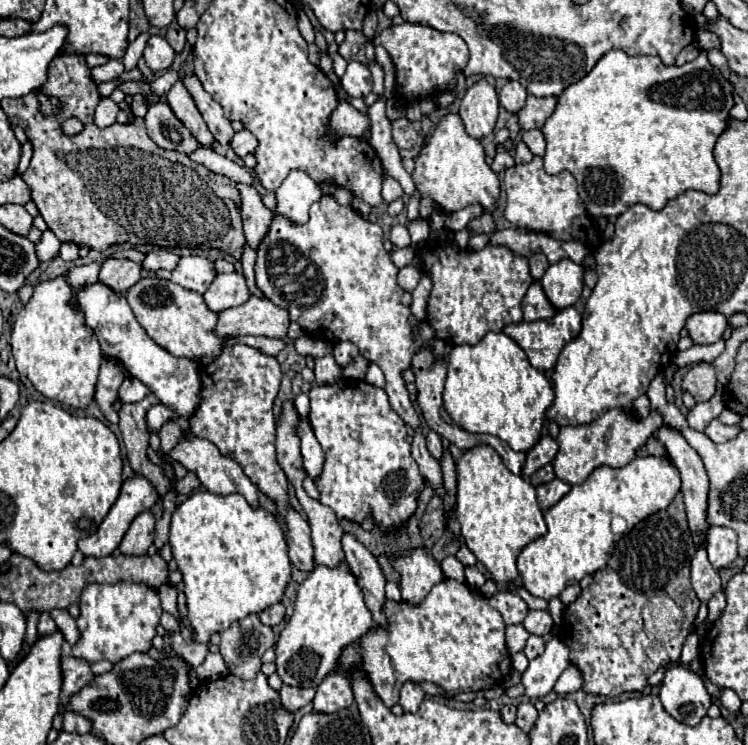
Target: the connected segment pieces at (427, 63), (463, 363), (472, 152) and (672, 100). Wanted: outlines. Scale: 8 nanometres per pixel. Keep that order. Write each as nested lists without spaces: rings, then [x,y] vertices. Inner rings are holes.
[[[408,22],[390,26],[374,38],[374,44],[380,44],[388,50],[396,66],[396,98],[404,102],[408,98],[422,100],[442,88],[450,90],[454,86],[454,74],[468,64],[468,48],[460,36],[438,32],[428,26]]]
[[[488,332],[474,346],[450,350],[444,408],[464,430],[498,436],[514,452],[528,452],[540,440],[552,402],[554,388],[548,378],[530,366],[524,350],[504,332]]]
[[[444,114],[436,126],[434,138],[420,150],[414,170],[414,184],[420,194],[432,198],[440,210],[456,212],[472,202],[480,202],[484,210],[494,210],[500,196],[500,180],[484,162],[484,148],[480,140],[468,136],[458,114]]]
[[[610,50],[608,54],[604,54],[598,64],[592,68],[590,74],[586,74],[582,80],[570,84],[556,102],[556,108],[552,112],[552,116],[544,122],[544,126],[540,128],[544,138],[546,138],[546,154],[544,154],[544,170],[548,174],[556,174],[556,172],[564,172],[568,170],[576,182],[578,182],[578,194],[580,200],[584,202],[586,212],[592,218],[600,218],[600,216],[620,216],[628,206],[632,204],[646,204],[652,210],[662,210],[670,200],[674,200],[678,194],[686,192],[686,190],[702,190],[706,194],[714,194],[720,186],[720,170],[714,162],[712,156],[712,148],[716,144],[716,138],[722,134],[722,130],[726,128],[728,122],[728,114],[732,108],[732,86],[728,82],[724,82],[724,78],[718,74],[716,68],[712,68],[710,60],[708,60],[708,52],[700,50],[698,58],[692,62],[686,62],[684,66],[664,66],[662,60],[658,56],[628,56],[622,50]]]

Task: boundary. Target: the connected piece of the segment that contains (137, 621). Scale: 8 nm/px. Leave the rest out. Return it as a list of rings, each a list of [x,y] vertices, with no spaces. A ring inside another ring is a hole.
[[[90,582],[84,586],[80,600],[80,616],[76,618],[80,640],[72,646],[72,656],[82,658],[88,664],[108,660],[118,664],[126,656],[140,652],[146,654],[152,648],[156,636],[156,626],[160,624],[162,606],[154,588],[148,588],[144,582],[116,582],[116,584],[96,584]]]

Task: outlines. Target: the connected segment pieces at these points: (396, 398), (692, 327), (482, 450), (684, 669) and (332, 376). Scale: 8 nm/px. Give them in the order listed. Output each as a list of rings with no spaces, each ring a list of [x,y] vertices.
[[[324,194],[316,204],[310,208],[310,220],[306,224],[292,224],[286,216],[274,216],[272,224],[268,228],[268,236],[260,242],[260,248],[256,248],[258,258],[256,258],[256,286],[262,290],[262,294],[272,300],[274,304],[282,306],[288,310],[290,320],[298,322],[304,330],[308,330],[310,336],[322,338],[326,342],[338,344],[342,340],[350,340],[358,346],[360,354],[378,364],[386,376],[386,394],[390,398],[392,408],[398,412],[398,416],[414,430],[414,440],[412,440],[412,458],[416,460],[422,476],[426,482],[432,486],[432,490],[444,500],[446,498],[446,488],[444,488],[444,478],[442,478],[442,468],[436,458],[426,448],[426,436],[422,434],[422,418],[414,410],[410,402],[410,394],[406,388],[406,380],[402,372],[410,370],[412,362],[412,352],[416,352],[418,346],[434,338],[434,330],[428,324],[420,324],[418,330],[412,330],[408,324],[410,318],[410,308],[402,306],[400,296],[402,288],[396,284],[396,272],[398,268],[390,262],[388,252],[382,246],[382,228],[378,224],[372,224],[364,220],[358,212],[352,210],[348,204],[336,202],[334,196]]]
[[[698,312],[686,320],[686,330],[694,344],[712,344],[722,338],[728,318],[720,312]]]
[[[478,444],[466,450],[456,462],[458,490],[456,516],[462,526],[462,538],[474,556],[486,566],[494,580],[516,580],[516,558],[522,548],[546,534],[546,522],[536,502],[534,486],[512,474],[492,446]]]
[[[686,664],[672,666],[664,672],[658,696],[672,718],[692,726],[698,724],[712,706],[704,678]]]
[[[332,352],[314,360],[314,374],[316,374],[316,384],[330,384],[342,378],[340,366],[336,364]]]

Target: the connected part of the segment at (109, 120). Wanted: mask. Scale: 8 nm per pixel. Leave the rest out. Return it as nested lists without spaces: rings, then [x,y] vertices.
[[[102,98],[98,108],[96,108],[96,114],[94,114],[94,124],[98,128],[106,128],[106,126],[112,126],[116,122],[116,116],[118,116],[120,108],[116,102],[112,102],[110,98]]]

